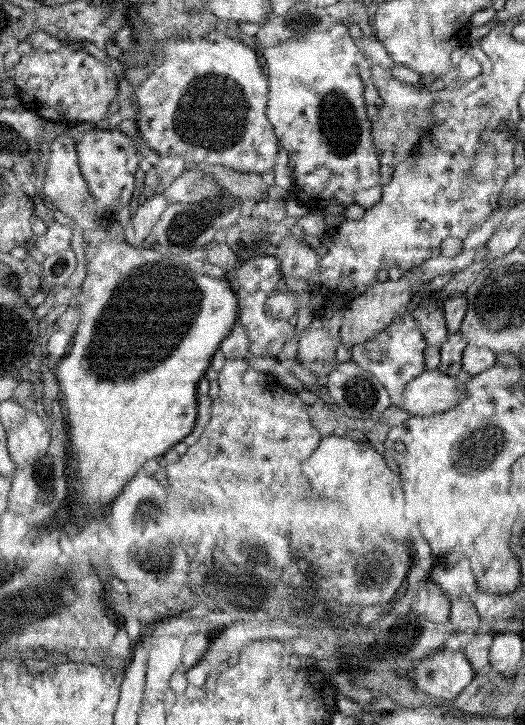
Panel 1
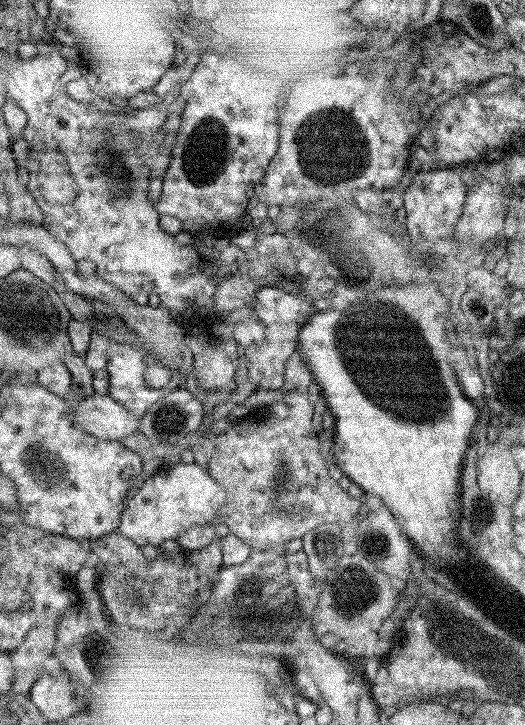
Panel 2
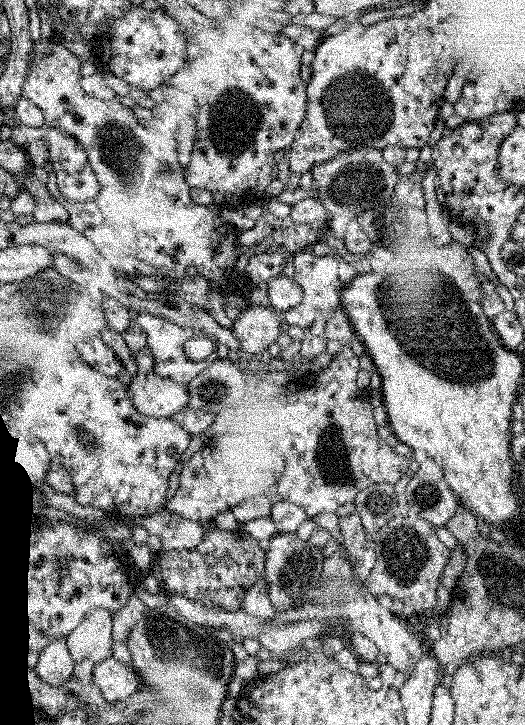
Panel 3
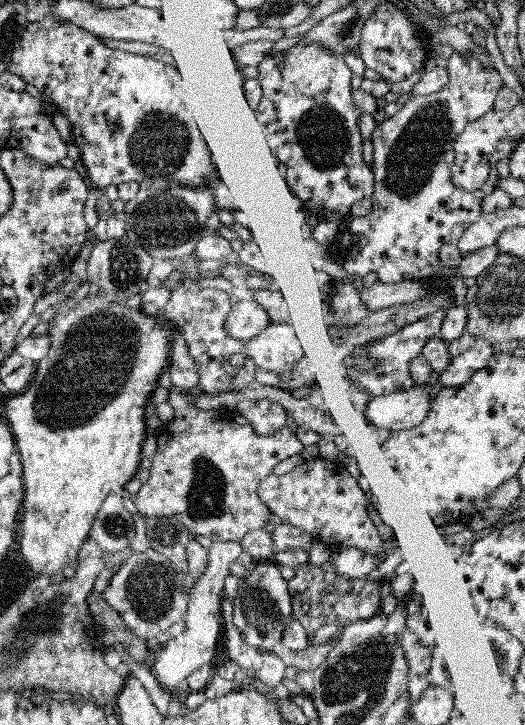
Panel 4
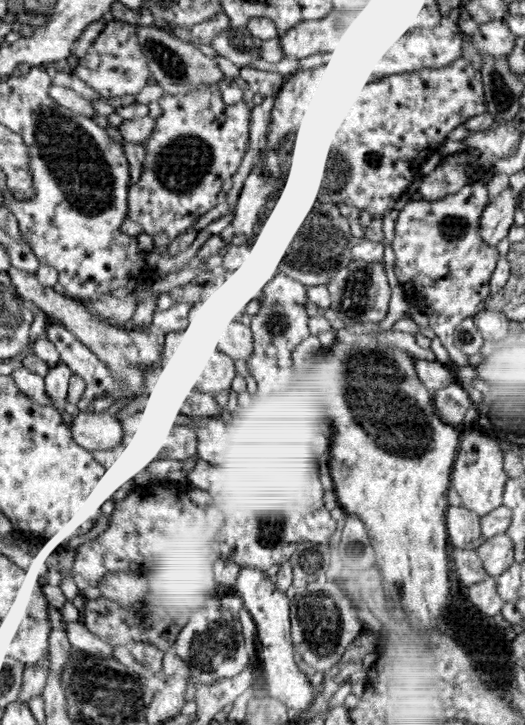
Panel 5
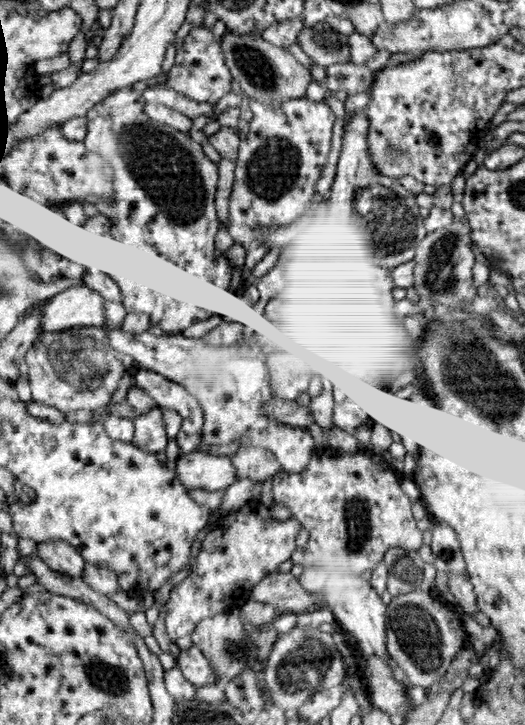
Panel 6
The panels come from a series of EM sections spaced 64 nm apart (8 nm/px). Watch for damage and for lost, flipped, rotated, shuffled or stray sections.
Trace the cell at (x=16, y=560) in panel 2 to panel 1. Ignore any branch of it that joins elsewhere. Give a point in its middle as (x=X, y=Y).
(x=484, y=535)

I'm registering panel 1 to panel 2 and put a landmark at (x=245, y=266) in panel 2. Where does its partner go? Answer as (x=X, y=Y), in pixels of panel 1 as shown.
(x=293, y=236)

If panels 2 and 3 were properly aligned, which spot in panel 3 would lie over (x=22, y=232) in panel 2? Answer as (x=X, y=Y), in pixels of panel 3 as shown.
(x=46, y=232)

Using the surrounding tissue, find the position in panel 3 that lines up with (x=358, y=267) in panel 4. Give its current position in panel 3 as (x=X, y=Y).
(x=202, y=254)

